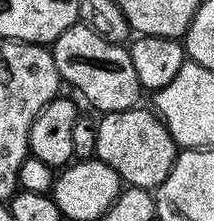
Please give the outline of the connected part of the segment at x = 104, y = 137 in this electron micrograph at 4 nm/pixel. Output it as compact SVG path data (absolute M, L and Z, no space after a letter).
M136 108L125 112L109 112L95 122L95 157L117 172L120 183L142 190L154 190L169 176L177 147L169 128L154 109Z

